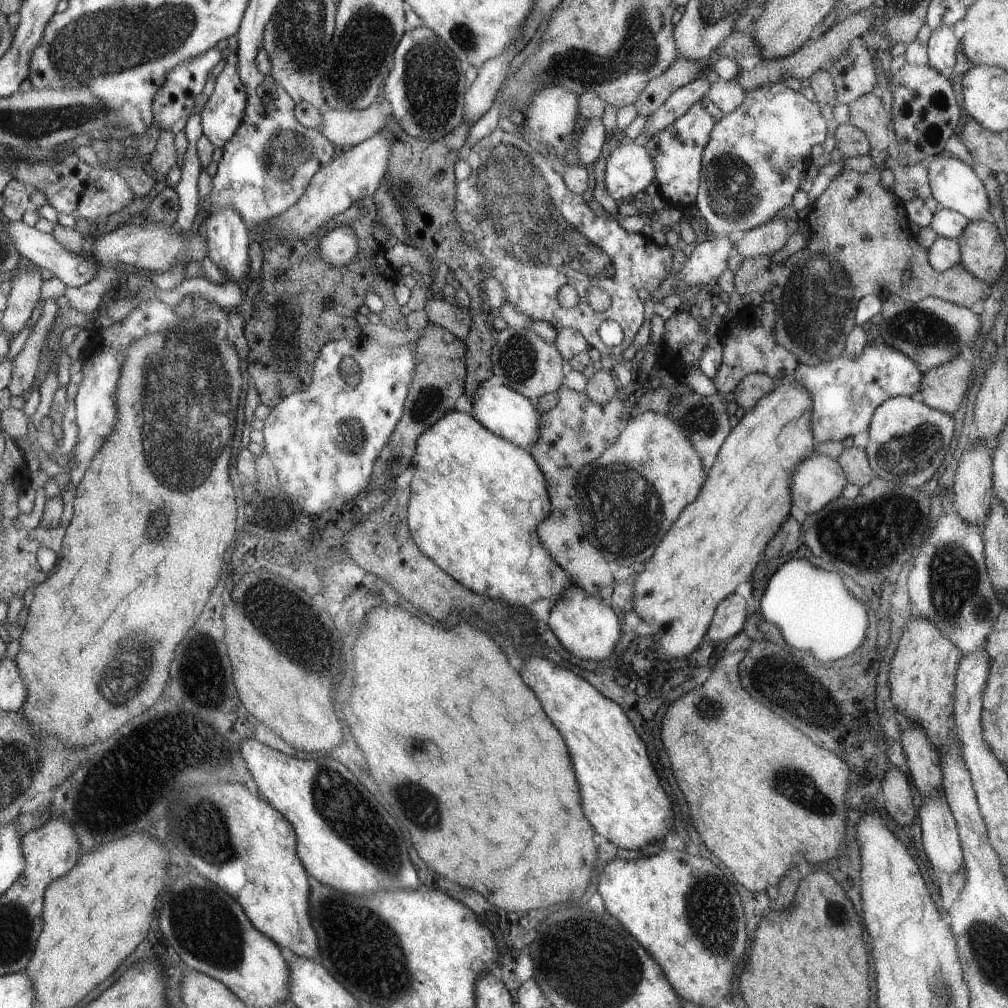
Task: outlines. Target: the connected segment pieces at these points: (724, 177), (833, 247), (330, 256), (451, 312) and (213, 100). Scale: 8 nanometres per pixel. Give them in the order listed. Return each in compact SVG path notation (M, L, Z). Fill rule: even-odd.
M783 83L763 84L744 93L744 99L731 114L724 114L711 132L701 159L700 186L697 188L694 206L706 228L715 234L724 231L747 232L773 219L777 212L791 202L797 190L797 174L803 172L809 160L809 150L823 142L825 122L819 114L817 101L809 102L803 94L787 88Z
M872 92L862 94L848 105L848 124L855 126L869 140L869 156L872 160L869 172L858 173L845 170L835 175L827 188L807 207L801 215L806 246L790 255L783 262L773 262L770 256L744 258L733 275L734 289L741 296L747 293L771 294L776 307L776 340L793 353L804 365L817 365L833 360L843 353L843 342L853 328L855 304L861 296L873 294L881 300L888 295L900 296L903 300L919 302L927 297L937 297L953 304L968 307L983 294L983 281L974 277L961 263L954 264L943 272L937 272L927 260L928 249L922 247L909 232L907 216L901 206L901 199L880 183L880 174L887 159L887 124L889 114L885 106ZM909 266L910 278L903 284L903 270Z
M337 226L319 244L321 258L331 264L347 264L355 256L355 236L347 226Z
M448 299L446 301L427 300L424 309L431 324L446 328L455 336L465 339L471 324L467 308L459 307Z
M228 56L221 73L215 78L211 95L203 105L203 110L199 112L202 135L217 149L220 149L231 138L231 134L237 130L239 122L241 122L241 116L243 116L245 100L247 100L239 73L235 69L235 60L235 56Z

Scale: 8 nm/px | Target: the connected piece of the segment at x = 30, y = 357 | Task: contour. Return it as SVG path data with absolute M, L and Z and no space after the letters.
M49 299L44 303L42 314L33 326L22 350L13 359L13 378L8 386L11 394L21 396L33 386L39 368L41 350L51 332L51 326L56 323L59 309L55 299Z

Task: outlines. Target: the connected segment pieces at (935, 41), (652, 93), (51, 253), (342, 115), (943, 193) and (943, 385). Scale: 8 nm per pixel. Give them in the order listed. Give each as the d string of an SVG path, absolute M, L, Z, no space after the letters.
M953 25L933 28L926 42L927 65L939 73L951 68L957 59L957 44L959 41L953 35Z
M677 58L677 62L672 67L647 84L640 98L632 104L637 116L651 115L663 104L669 94L695 79L703 70L703 63L699 60L691 62Z
M10 220L5 222L3 232L7 232L11 236L11 240L15 242L15 246L19 248L19 252L29 259L35 265L41 268L47 268L52 274L59 278L67 287L83 286L87 282L91 282L95 278L95 272L99 267L95 260L83 254L75 254L71 250L67 250L56 238L53 233L43 233L37 230L33 224L29 224L26 220Z
M373 101L368 107L361 110L327 110L321 113L321 126L316 128L325 140L337 146L355 146L370 136L375 135L387 126L389 120L388 110L381 101Z
M935 157L926 164L926 168L931 196L943 208L958 212L971 222L984 218L981 212L989 208L989 202L981 182L971 172L971 167L958 159Z
M963 355L955 356L948 363L923 373L917 398L929 408L951 413L961 404L961 398L967 390L967 380L969 362Z

